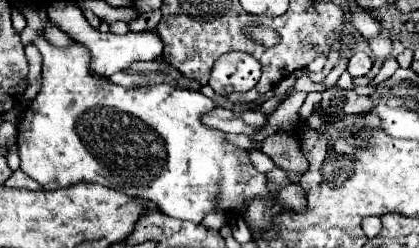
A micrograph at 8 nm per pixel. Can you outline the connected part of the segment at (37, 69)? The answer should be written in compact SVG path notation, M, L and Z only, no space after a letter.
M27 45L25 47L25 55L27 55L27 61L29 61L27 83L31 85L33 81L37 81L41 77L41 55L39 55L39 51L33 45Z

